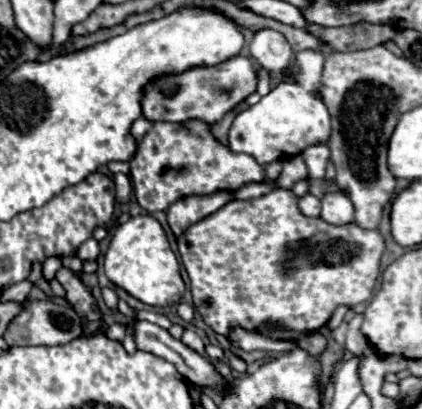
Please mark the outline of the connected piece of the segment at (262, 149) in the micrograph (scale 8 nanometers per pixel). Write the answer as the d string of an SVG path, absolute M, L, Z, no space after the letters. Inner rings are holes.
M302 51L296 53L294 61L300 65L300 73L292 81L282 81L274 91L262 97L260 103L236 115L230 127L228 145L232 151L248 153L260 165L282 159L286 155L298 155L308 145L326 141L330 137L330 115L322 99L316 95L316 89L320 87L324 55L318 51Z

